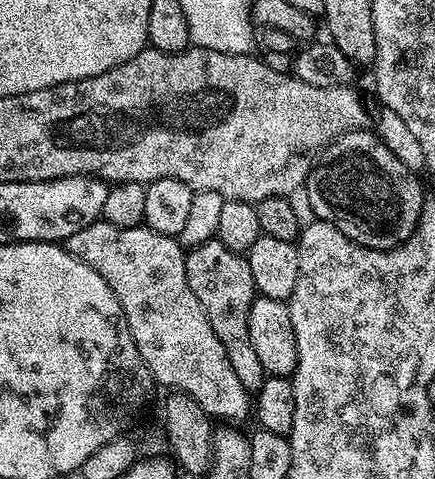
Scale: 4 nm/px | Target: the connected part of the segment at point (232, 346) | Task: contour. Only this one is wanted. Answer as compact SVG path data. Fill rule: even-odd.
M212 241L190 248L186 252L186 266L189 289L196 294L213 333L227 350L228 361L236 371L241 385L247 392L258 392L265 372L261 361L257 361L257 353L253 353L253 345L247 340L247 318L257 292L246 258L240 252L225 249L225 245L218 241Z

